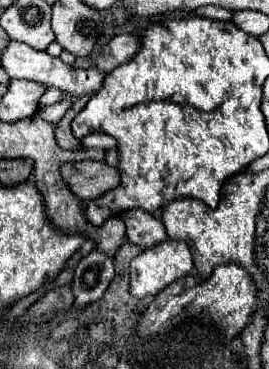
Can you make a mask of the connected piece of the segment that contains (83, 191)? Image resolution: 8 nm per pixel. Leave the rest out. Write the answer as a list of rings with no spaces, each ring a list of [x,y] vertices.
[[[103,161],[65,163],[61,165],[61,175],[71,193],[81,201],[97,199],[121,183],[119,171]]]

